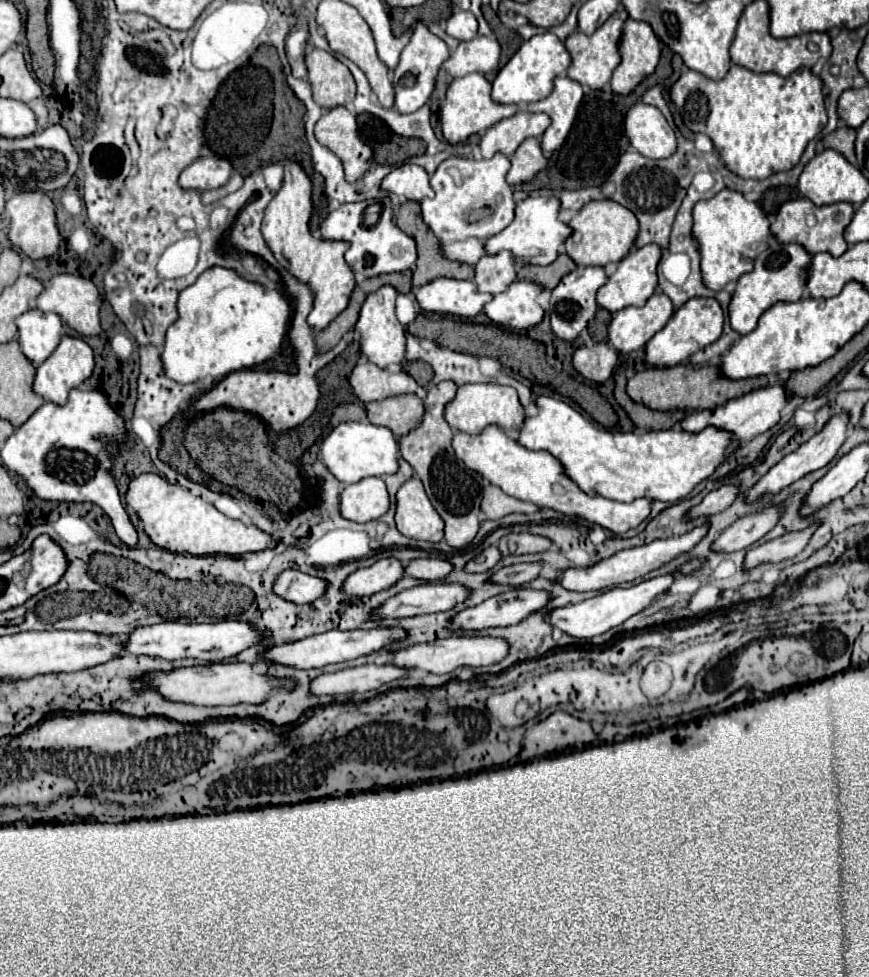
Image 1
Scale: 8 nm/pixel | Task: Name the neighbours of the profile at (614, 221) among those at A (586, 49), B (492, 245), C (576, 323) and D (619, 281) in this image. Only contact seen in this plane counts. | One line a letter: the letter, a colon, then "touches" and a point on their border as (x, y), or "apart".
A: apart
B: touches (569, 235)
C: touches (590, 265)
D: touches (626, 254)

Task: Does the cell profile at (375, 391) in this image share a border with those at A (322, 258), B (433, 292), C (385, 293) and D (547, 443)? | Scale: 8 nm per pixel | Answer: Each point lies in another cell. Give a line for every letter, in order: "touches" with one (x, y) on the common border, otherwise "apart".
A: apart
B: apart
C: touches (376, 364)
D: apart

